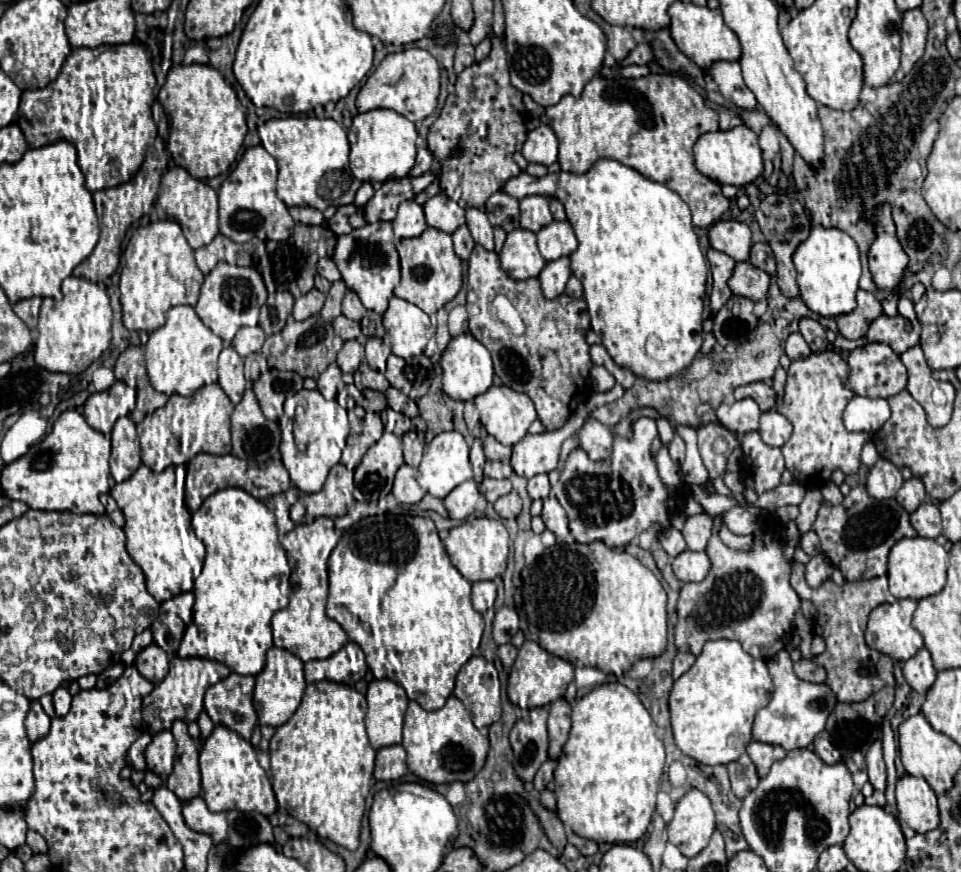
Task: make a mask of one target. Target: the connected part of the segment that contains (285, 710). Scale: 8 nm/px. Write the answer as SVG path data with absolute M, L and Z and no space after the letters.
M273 646L267 652L267 664L265 664L263 672L257 674L257 678L255 678L253 704L259 714L259 724L269 724L275 728L285 724L285 720L289 720L293 716L293 712L297 710L297 706L301 704L305 688L307 688L307 682L305 682L303 662L289 650Z

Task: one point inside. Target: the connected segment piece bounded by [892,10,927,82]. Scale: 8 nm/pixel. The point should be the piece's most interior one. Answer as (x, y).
(914, 25)

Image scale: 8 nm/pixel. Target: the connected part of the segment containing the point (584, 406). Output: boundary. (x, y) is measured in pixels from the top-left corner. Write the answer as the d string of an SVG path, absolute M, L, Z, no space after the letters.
M616 383L612 390L605 393L595 393L587 401L581 403L576 412L567 421L567 424L559 430L553 430L553 432L543 432L543 434L527 434L521 442L517 442L513 446L513 458L511 458L511 466L515 470L515 474L523 476L523 478L533 478L535 474L543 474L543 472L551 472L557 468L557 460L559 460L559 450L561 450L561 444L565 438L569 438L575 430L579 430L583 425L585 418L591 415L596 408L613 402L621 398L624 394L624 388Z

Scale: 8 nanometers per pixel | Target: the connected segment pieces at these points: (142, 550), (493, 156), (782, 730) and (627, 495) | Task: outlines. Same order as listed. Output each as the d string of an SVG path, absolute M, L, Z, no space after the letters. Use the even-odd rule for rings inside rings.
M185 465L169 466L159 474L147 466L139 466L129 480L113 486L111 496L124 514L127 552L143 570L149 594L157 602L165 602L191 592L195 578L201 574L205 546L195 536L191 513L185 506Z
M493 36L493 48L489 52L489 56L481 62L473 62L471 66L467 66L455 82L455 90L453 94L447 96L447 102L439 114L439 118L431 124L429 128L429 136L427 136L427 144L429 150L435 156L435 166L441 166L441 190L455 200L461 208L485 208L485 202L491 194L499 192L507 180L517 178L521 174L521 168L515 164L513 160L513 152L525 142L525 118L523 112L519 108L523 108L523 100L521 100L521 92L517 88L513 88L513 84L509 82L509 68L507 68L507 60L505 60L505 48L503 42Z
M787 652L775 654L767 662L767 666L775 684L775 692L771 696L771 702L755 716L753 738L767 744L781 744L785 750L807 748L815 740L815 736L825 730L825 722L829 718L831 708L835 708L837 704L837 696L827 684L815 684L797 678ZM829 700L831 700L831 708L829 708Z
M641 416L633 422L633 434L629 438L615 436L613 452L609 458L595 462L581 448L575 448L567 456L561 478L551 492L565 508L569 518L569 530L577 542L589 544L593 540L601 540L609 548L623 548L631 544L641 532L649 530L655 522L659 522L663 530L671 526L671 512L681 510L687 498L683 496L683 488L671 488L661 480L655 456L651 454L651 442L653 442L653 418Z

